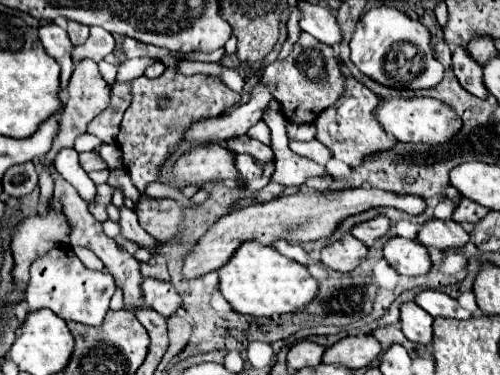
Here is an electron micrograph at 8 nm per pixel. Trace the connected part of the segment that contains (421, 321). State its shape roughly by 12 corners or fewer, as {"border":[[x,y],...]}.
{"border":[[415,303],[401,307],[409,341],[433,341],[433,317]]}

